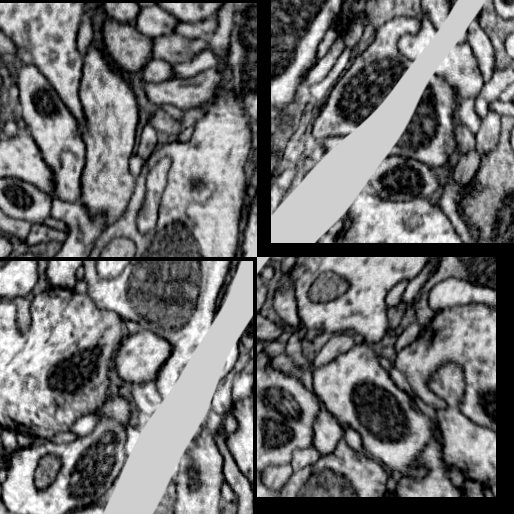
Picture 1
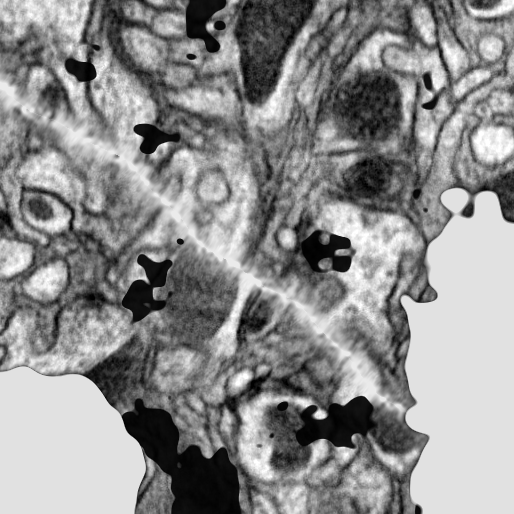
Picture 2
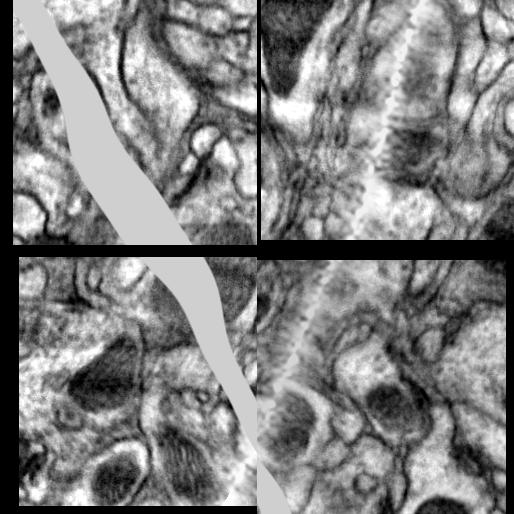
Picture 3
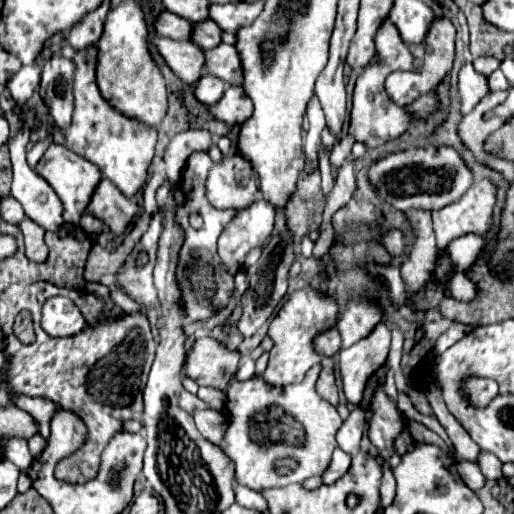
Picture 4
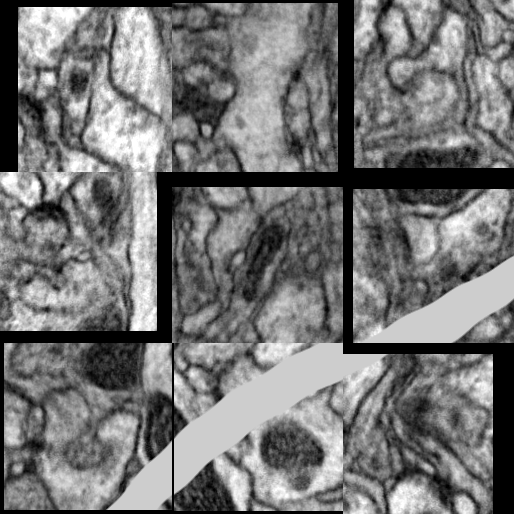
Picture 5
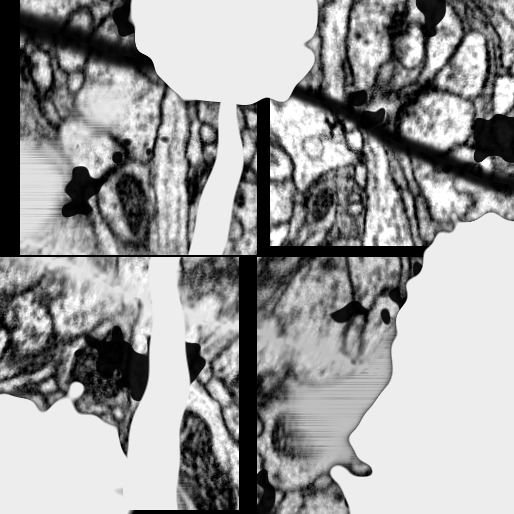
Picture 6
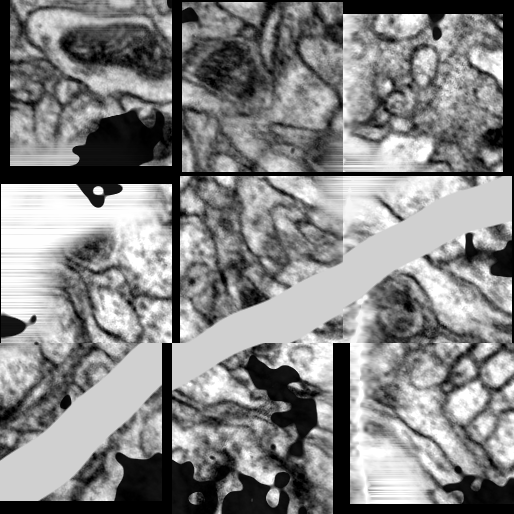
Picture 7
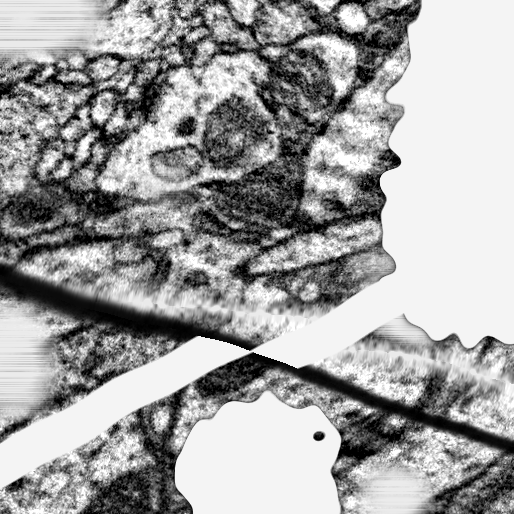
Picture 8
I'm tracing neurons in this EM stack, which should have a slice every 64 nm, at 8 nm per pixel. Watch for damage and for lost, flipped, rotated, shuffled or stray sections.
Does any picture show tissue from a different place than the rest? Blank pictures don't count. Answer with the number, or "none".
8

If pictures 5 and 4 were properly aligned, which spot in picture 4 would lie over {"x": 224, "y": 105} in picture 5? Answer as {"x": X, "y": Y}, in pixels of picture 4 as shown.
{"x": 243, "y": 122}

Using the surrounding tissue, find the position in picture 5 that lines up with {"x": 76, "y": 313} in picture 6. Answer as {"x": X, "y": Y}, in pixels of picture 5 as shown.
{"x": 71, "y": 304}

